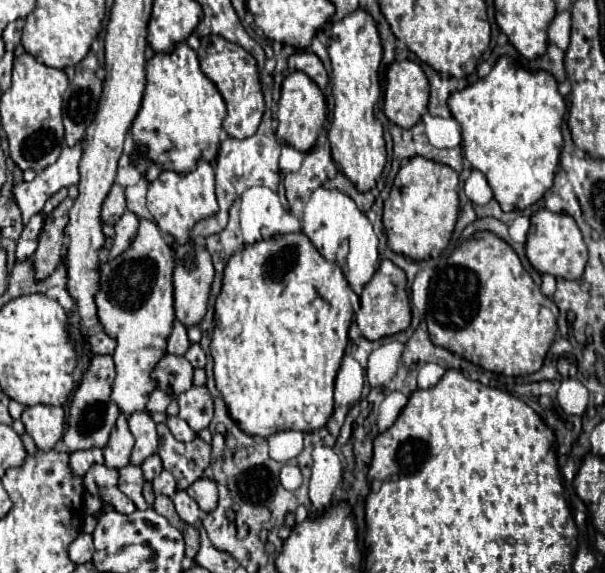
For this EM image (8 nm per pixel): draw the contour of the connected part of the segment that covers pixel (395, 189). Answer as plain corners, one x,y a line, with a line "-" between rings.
413,157
399,169
383,209
383,225
389,249
413,261
433,259
447,247
459,215
459,177
449,165

